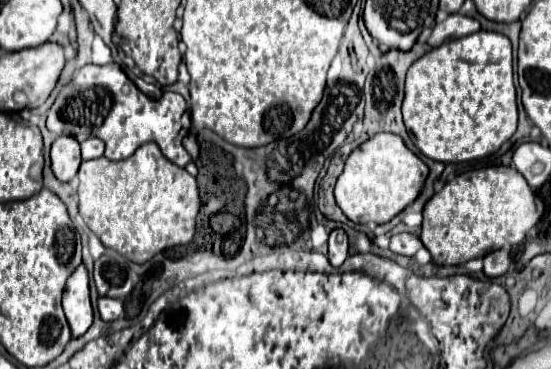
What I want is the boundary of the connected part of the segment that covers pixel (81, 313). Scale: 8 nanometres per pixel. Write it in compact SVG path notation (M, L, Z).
M80 264L74 270L74 276L68 278L62 294L62 306L66 318L70 322L72 336L82 336L92 324L92 304L90 304L90 290L88 290L88 270Z

